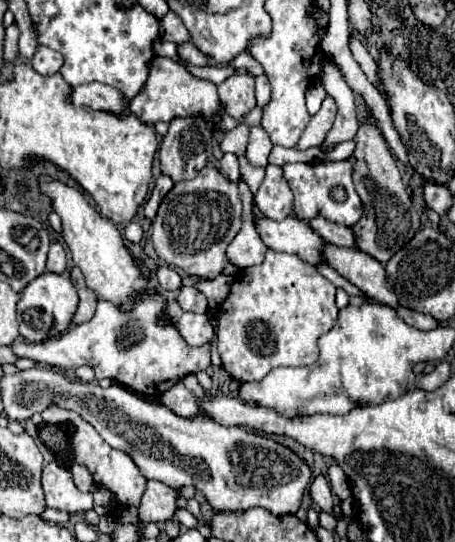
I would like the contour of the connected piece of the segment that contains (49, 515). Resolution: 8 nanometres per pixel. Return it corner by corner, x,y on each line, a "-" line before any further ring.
45,509
41,515
39,515
43,521
49,521
49,523
57,523
57,525
63,525
67,523
69,515
63,513
63,511
55,511
55,509

